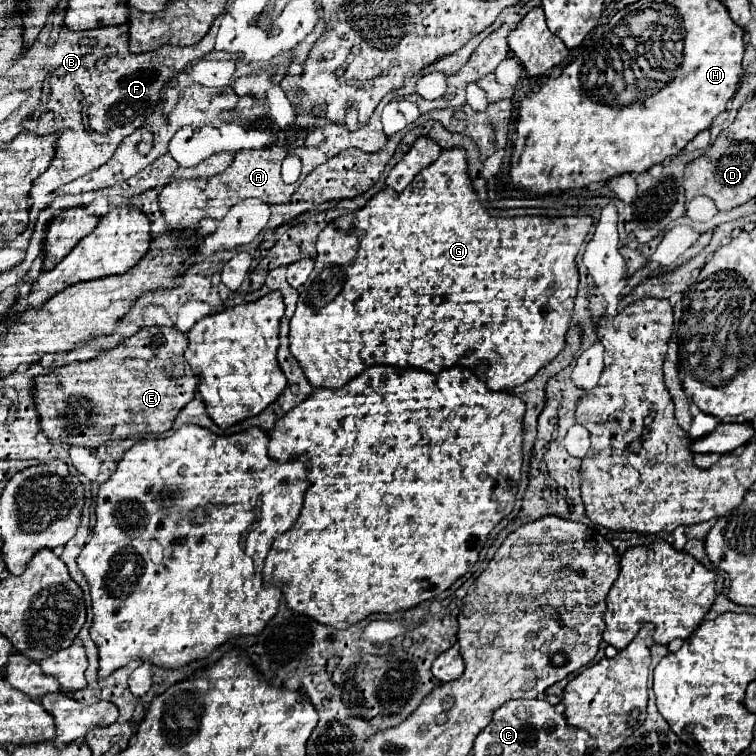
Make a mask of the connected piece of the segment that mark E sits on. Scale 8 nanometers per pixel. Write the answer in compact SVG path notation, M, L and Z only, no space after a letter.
M174 326L140 328L124 344L90 362L74 362L34 378L34 406L50 440L98 448L110 440L162 434L194 398L198 378L184 360L188 338Z

